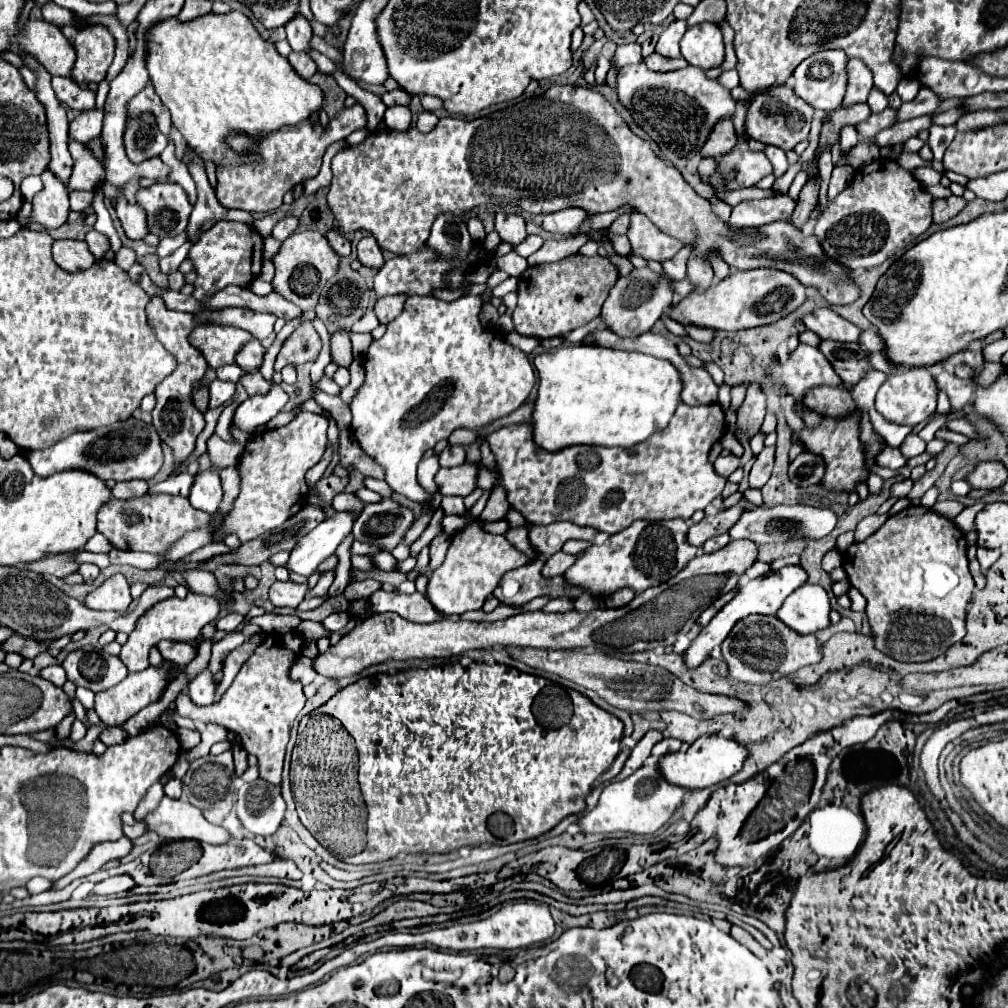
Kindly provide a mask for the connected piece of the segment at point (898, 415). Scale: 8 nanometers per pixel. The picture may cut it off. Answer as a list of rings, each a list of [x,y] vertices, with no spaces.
[[[870,352],[870,362],[874,370],[892,372],[876,395],[876,411],[882,413],[884,419],[888,419],[890,423],[914,427],[916,423],[926,421],[932,413],[936,412],[937,393],[935,393],[935,387],[933,389],[933,376],[929,370],[922,370],[927,368],[920,367],[911,370],[896,366],[884,353],[880,352]]]

